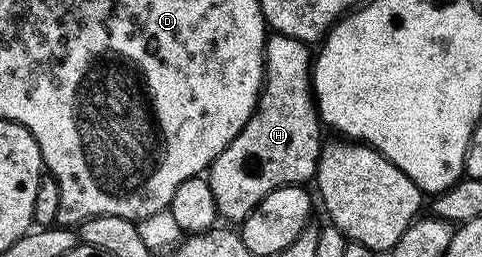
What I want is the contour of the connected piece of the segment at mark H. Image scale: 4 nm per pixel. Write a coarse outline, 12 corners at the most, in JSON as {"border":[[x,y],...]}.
{"border":[[273,33],[260,106],[206,174],[243,224],[319,171],[314,54]]}

